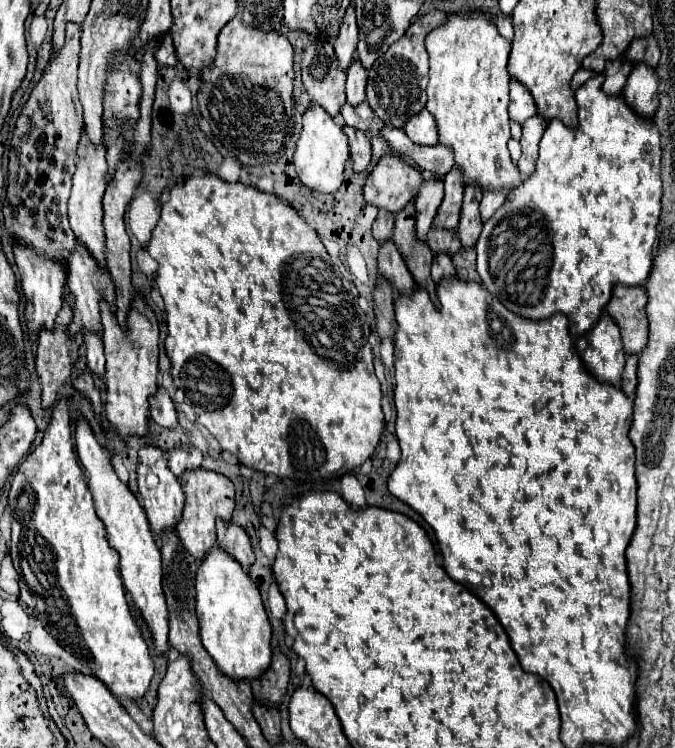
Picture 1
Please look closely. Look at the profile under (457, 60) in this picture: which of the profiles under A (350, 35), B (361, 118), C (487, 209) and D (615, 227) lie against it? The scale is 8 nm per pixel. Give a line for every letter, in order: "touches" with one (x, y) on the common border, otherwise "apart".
A: apart
B: apart
C: touches (496, 189)
D: touches (519, 185)

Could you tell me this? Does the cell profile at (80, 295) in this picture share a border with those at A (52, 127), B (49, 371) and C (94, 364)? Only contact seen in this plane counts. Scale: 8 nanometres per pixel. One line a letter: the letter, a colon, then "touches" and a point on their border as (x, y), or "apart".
A: touches (70, 252)
B: touches (69, 323)
C: touches (92, 330)

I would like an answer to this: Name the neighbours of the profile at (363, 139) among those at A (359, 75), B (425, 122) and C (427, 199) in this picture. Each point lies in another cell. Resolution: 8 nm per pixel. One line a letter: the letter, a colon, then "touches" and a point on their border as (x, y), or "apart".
A: apart
B: apart
C: apart

